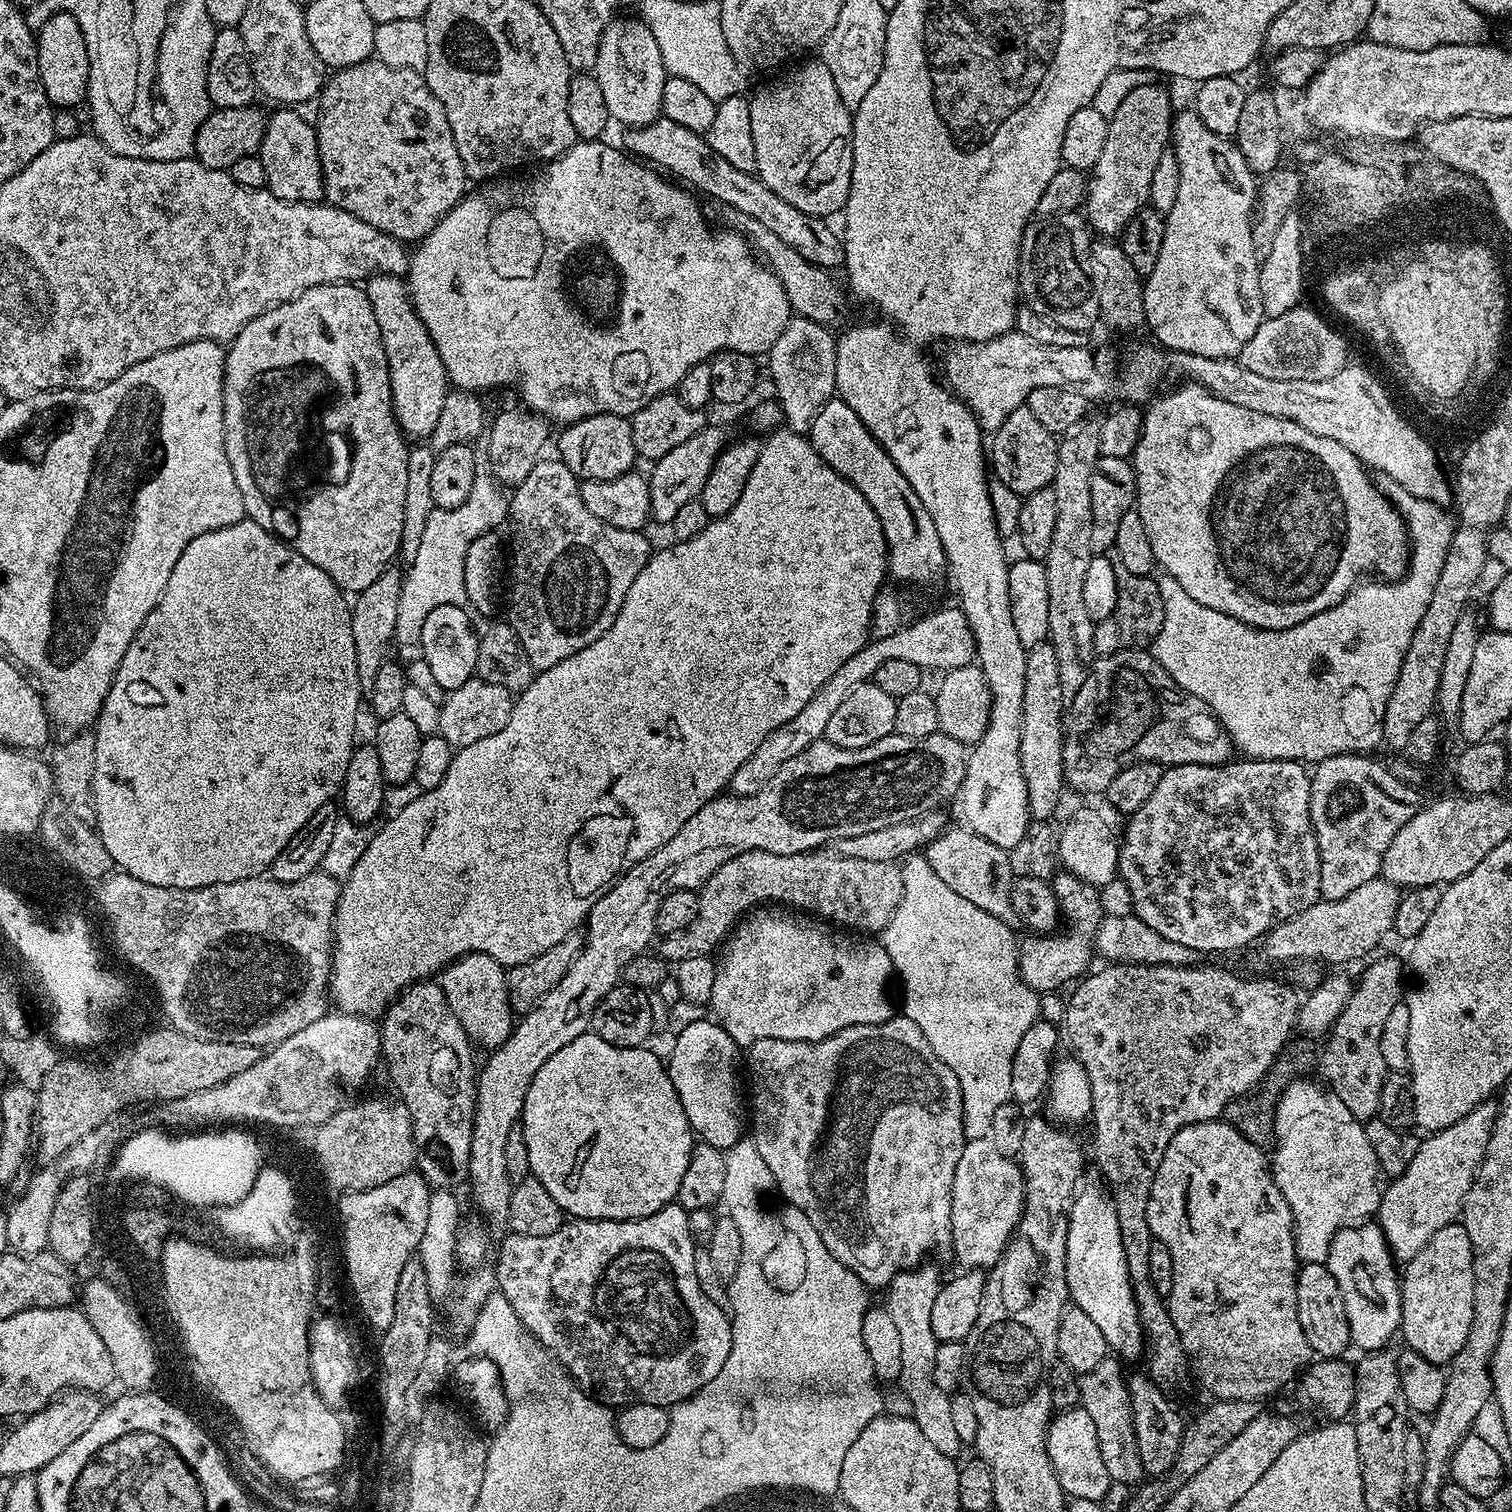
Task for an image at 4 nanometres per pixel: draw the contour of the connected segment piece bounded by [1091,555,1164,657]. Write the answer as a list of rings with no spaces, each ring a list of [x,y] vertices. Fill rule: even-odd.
[[[1112,556],[1114,578],[1118,578],[1118,603],[1110,613],[1110,618],[1095,621],[1092,630],[1091,651],[1097,657],[1118,654],[1131,648],[1143,649],[1155,640],[1158,630],[1162,630],[1164,621],[1164,599],[1160,593],[1160,585],[1152,576],[1130,574],[1126,566],[1117,556]]]

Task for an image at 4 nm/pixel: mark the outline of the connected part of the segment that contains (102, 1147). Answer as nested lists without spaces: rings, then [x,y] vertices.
[[[111,1123],[98,1126],[90,1134],[86,1134],[66,1154],[56,1160],[45,1163],[41,1172],[31,1173],[28,1185],[19,1193],[20,1196],[6,1212],[6,1238],[8,1247],[16,1254],[39,1254],[48,1248],[50,1238],[50,1214],[54,1214],[54,1206],[58,1202],[58,1194],[64,1189],[64,1183],[77,1174],[88,1174],[91,1168],[100,1163],[111,1161],[122,1140],[122,1133],[112,1128]]]

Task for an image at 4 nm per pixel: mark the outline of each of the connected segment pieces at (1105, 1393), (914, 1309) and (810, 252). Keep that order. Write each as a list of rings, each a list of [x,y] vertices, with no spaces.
[[[1109,1354],[1102,1362],[1098,1362],[1098,1366],[1094,1366],[1094,1370],[1083,1373],[1079,1377],[1079,1407],[1084,1408],[1094,1422],[1094,1430],[1098,1434],[1098,1451],[1102,1453],[1102,1463],[1106,1465],[1106,1474],[1110,1474],[1113,1485],[1136,1486],[1145,1479],[1146,1473],[1142,1458],[1138,1455],[1138,1438],[1134,1438],[1134,1414],[1123,1366],[1115,1355]]]
[[[925,1262],[906,1272],[900,1272],[886,1289],[888,1301],[886,1307],[891,1320],[898,1329],[900,1345],[902,1345],[902,1374],[898,1386],[910,1398],[912,1407],[911,1419],[916,1421],[918,1430],[926,1434],[929,1442],[934,1442],[942,1454],[959,1457],[962,1441],[958,1430],[954,1430],[954,1421],[950,1417],[952,1401],[949,1393],[938,1390],[934,1386],[934,1350],[938,1341],[930,1330],[930,1313],[934,1307],[934,1298],[938,1298],[938,1290],[942,1283],[942,1275],[932,1262]]]
[[[663,115],[649,124],[629,127],[625,132],[628,133],[624,136],[624,144],[622,143],[623,151],[635,159],[663,170],[669,177],[685,185],[693,184],[688,186],[697,193],[705,192],[710,199],[733,208],[740,216],[754,218],[754,222],[759,222],[761,226],[766,226],[766,230],[778,234],[778,238],[782,238],[782,242],[786,242],[790,250],[806,258],[806,262],[829,270],[839,269],[843,265],[843,239],[838,235],[837,229],[835,232],[828,225],[831,223],[825,217],[811,216],[790,206],[790,202],[782,202],[782,198],[778,198],[778,194],[774,194],[770,186],[762,183],[759,176],[737,170],[730,166],[730,162],[726,162],[726,158],[722,158],[722,154],[714,154],[701,133],[686,130],[686,126],[678,126],[678,122],[670,122],[670,118]]]

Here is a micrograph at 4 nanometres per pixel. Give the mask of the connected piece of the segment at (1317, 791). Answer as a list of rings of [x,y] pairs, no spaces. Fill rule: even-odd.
[[[1368,754],[1331,756],[1319,761],[1311,773],[1310,818],[1320,855],[1320,895],[1325,900],[1346,898],[1350,890],[1381,875],[1386,850],[1421,803],[1416,790],[1405,790],[1391,770],[1372,758]]]

